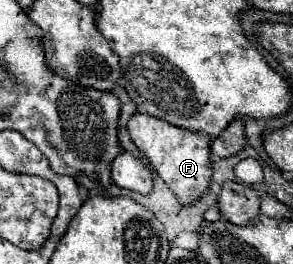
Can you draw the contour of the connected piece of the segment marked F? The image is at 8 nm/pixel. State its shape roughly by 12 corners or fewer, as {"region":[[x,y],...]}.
{"region":[[133,114],[127,130],[185,204],[211,182],[203,132]]}

